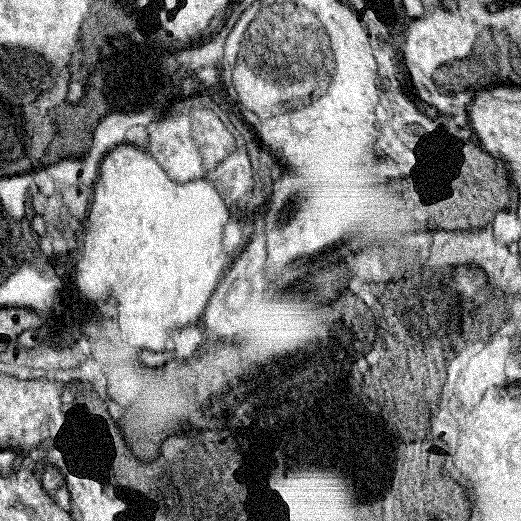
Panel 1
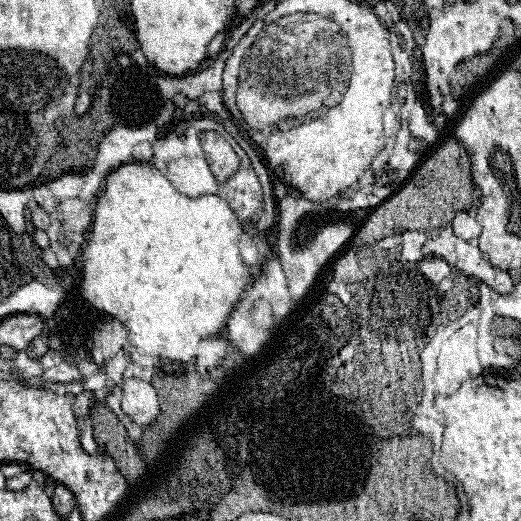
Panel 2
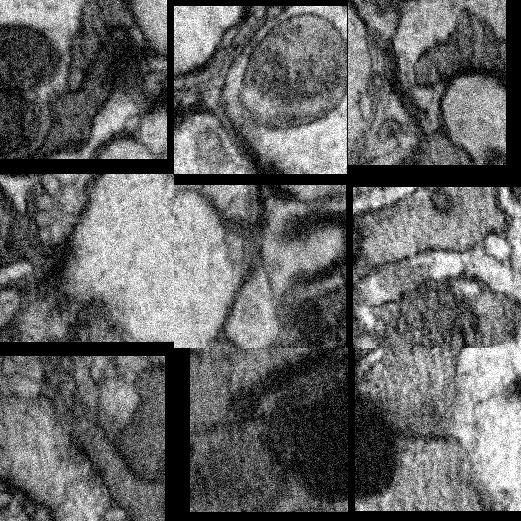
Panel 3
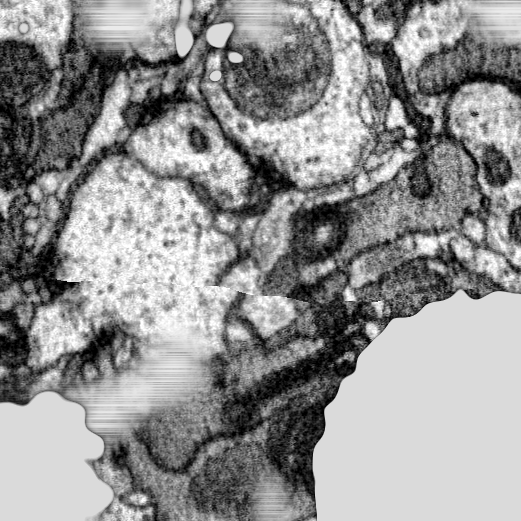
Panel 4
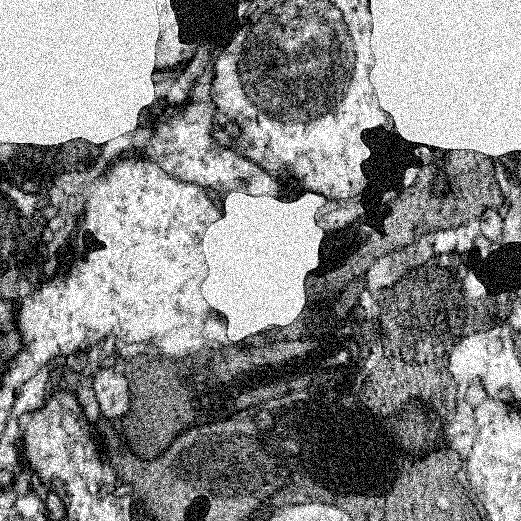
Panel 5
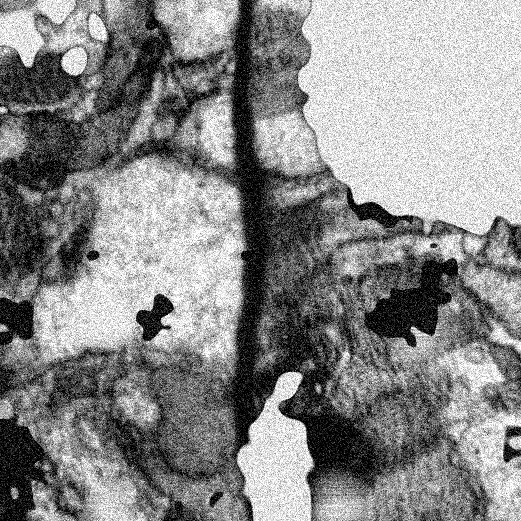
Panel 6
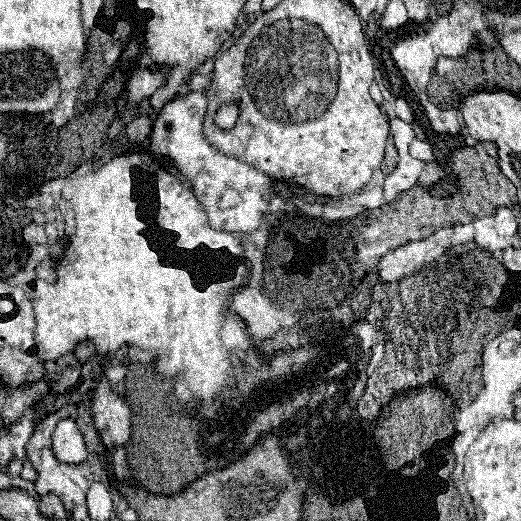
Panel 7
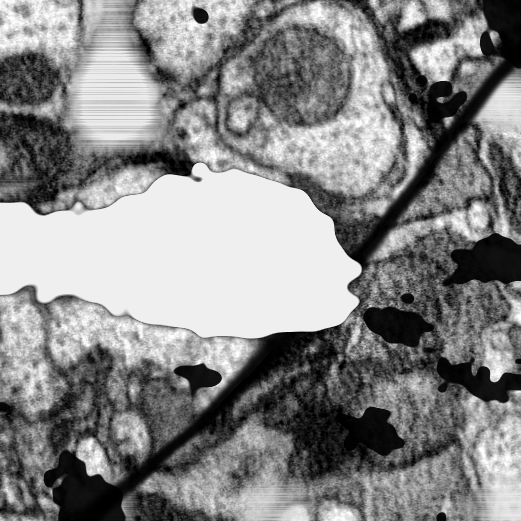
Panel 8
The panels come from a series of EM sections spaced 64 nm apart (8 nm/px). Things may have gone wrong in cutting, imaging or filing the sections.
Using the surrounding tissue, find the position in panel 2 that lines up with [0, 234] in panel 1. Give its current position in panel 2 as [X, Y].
[2, 248]

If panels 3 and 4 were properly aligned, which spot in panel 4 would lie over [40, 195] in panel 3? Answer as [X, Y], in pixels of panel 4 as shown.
[24, 203]

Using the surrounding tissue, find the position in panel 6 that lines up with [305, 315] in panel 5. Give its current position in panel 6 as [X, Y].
[272, 312]

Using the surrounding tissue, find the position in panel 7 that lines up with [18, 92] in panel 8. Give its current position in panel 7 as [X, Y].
[14, 88]

